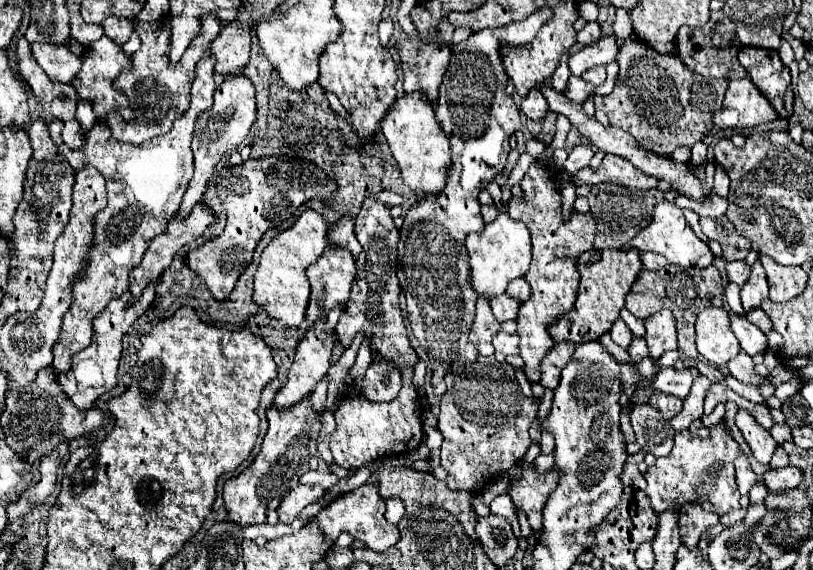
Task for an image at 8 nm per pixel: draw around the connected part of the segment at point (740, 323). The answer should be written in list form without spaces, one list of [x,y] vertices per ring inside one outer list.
[[[729,311],[729,321],[731,321],[731,331],[739,339],[743,351],[747,351],[749,355],[755,355],[755,353],[767,349],[765,333],[759,327],[755,327],[751,321],[747,321],[745,315],[737,315],[737,313]]]

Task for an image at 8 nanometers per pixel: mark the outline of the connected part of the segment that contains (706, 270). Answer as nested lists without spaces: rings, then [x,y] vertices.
[[[667,265],[663,271],[649,271],[641,269],[639,279],[633,283],[631,291],[627,293],[625,307],[639,319],[647,319],[661,309],[671,309],[679,323],[679,349],[685,351],[689,359],[699,359],[695,347],[695,319],[707,307],[721,307],[723,305],[723,283],[719,269],[711,267],[675,267]]]

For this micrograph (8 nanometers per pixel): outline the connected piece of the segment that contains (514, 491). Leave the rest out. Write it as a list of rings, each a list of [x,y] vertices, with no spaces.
[[[529,465],[523,469],[523,477],[509,485],[509,495],[515,503],[515,509],[523,509],[529,517],[529,525],[533,529],[533,535],[529,535],[531,545],[537,545],[535,533],[541,531],[541,521],[543,521],[541,511],[551,491],[557,487],[557,481],[559,473],[555,469],[549,471],[547,475],[537,475]]]

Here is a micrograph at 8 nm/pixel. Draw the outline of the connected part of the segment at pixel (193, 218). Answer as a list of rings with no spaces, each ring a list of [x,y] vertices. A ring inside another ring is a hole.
[[[197,203],[197,205],[193,207],[193,211],[191,211],[189,217],[185,217],[185,219],[177,219],[177,217],[175,217],[175,219],[169,223],[167,231],[161,233],[161,235],[157,235],[157,237],[151,241],[149,249],[145,251],[143,261],[131,271],[131,275],[129,275],[129,283],[131,283],[129,291],[131,291],[133,299],[139,299],[141,293],[143,293],[143,289],[145,289],[149,283],[157,281],[157,279],[161,277],[161,273],[171,265],[175,253],[177,253],[181,247],[185,247],[187,243],[191,243],[191,241],[195,241],[197,237],[201,237],[201,233],[203,233],[211,223],[213,223],[213,215],[207,211],[207,207],[205,207],[203,203]]]

